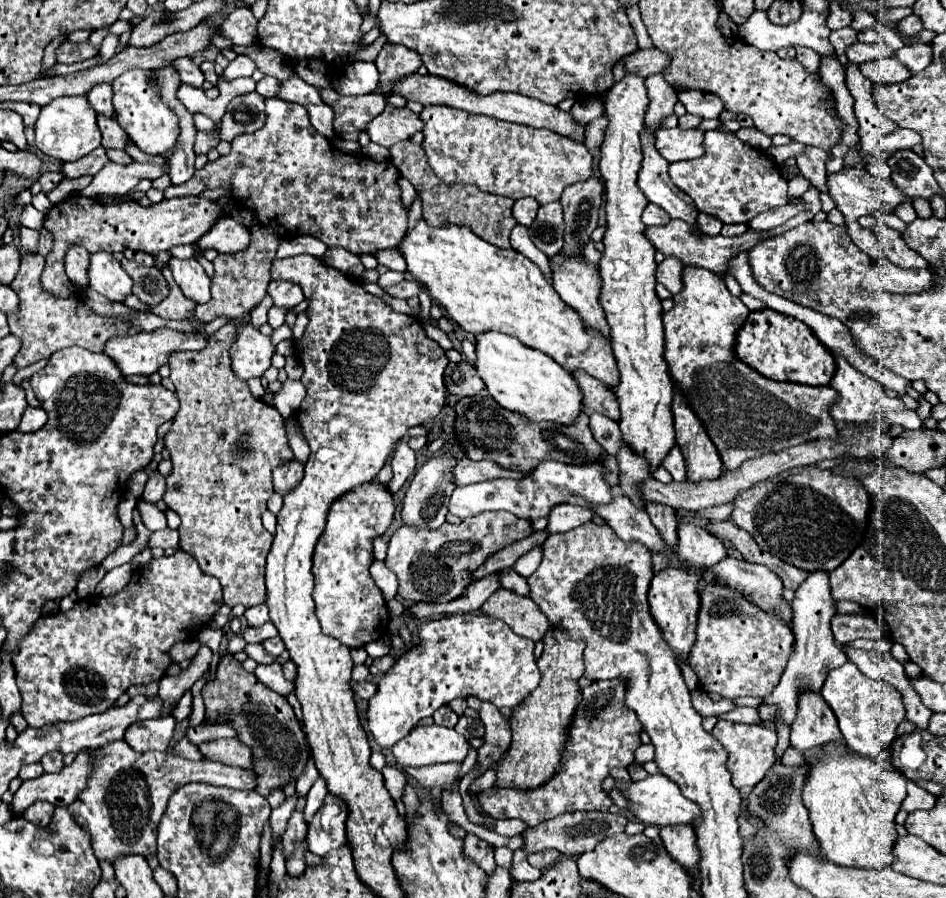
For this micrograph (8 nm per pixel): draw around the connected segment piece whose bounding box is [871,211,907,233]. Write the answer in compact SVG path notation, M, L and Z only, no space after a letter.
M873 211L871 213L873 217L876 217L876 219L881 220L882 222L888 225L889 227L897 230L900 233L903 233L906 229L906 225L900 218L898 218L894 214L882 214L879 211Z

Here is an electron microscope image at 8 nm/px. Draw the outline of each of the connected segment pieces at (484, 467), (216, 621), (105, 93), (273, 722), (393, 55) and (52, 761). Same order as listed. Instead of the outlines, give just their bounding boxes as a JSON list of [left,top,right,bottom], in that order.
[[452,459,522,487],[210,605,232,629],[86,83,114,117],[202,653,310,797],[374,43,422,93],[40,751,64,773]]

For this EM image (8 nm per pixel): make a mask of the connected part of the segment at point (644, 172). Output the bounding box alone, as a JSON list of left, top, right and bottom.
[638,115,698,225]

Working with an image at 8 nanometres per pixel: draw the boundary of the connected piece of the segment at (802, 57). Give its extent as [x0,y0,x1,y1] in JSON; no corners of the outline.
[796,49,820,75]

